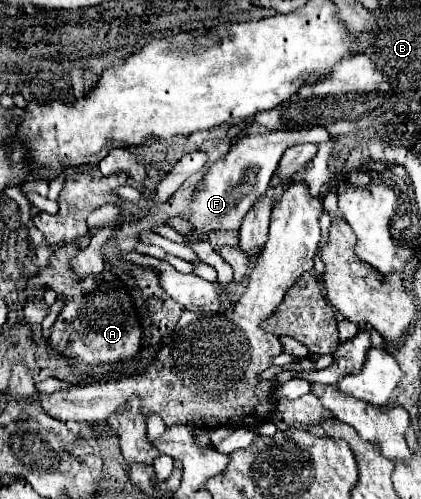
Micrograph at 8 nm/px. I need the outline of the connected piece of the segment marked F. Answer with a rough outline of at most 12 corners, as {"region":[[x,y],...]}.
{"region":[[324,127],[238,137],[198,183],[192,233],[238,231],[284,149],[328,143]]}

